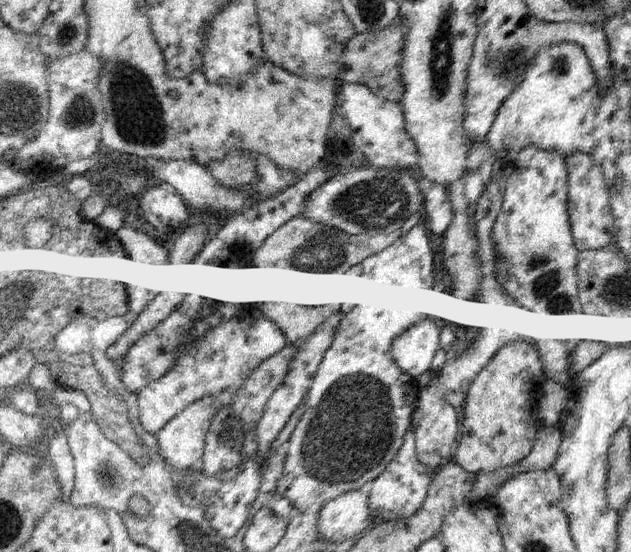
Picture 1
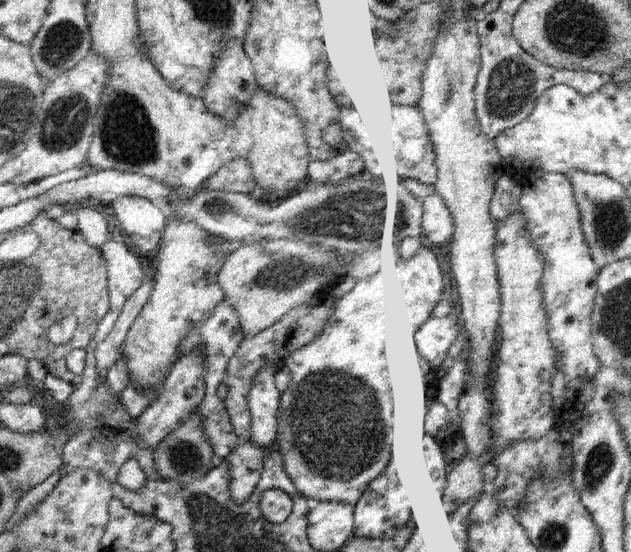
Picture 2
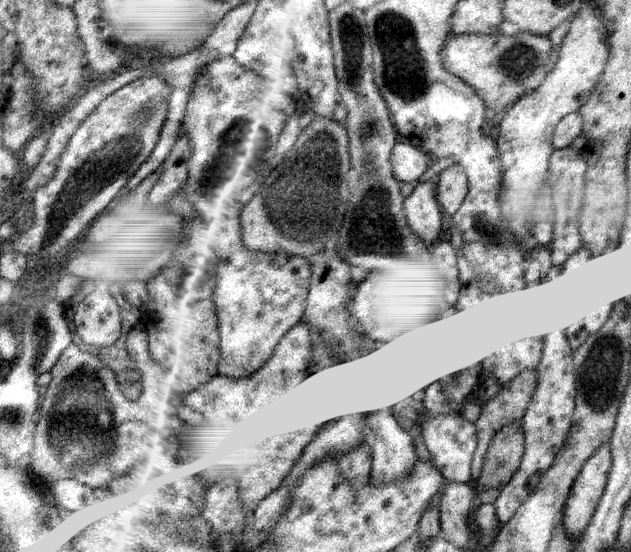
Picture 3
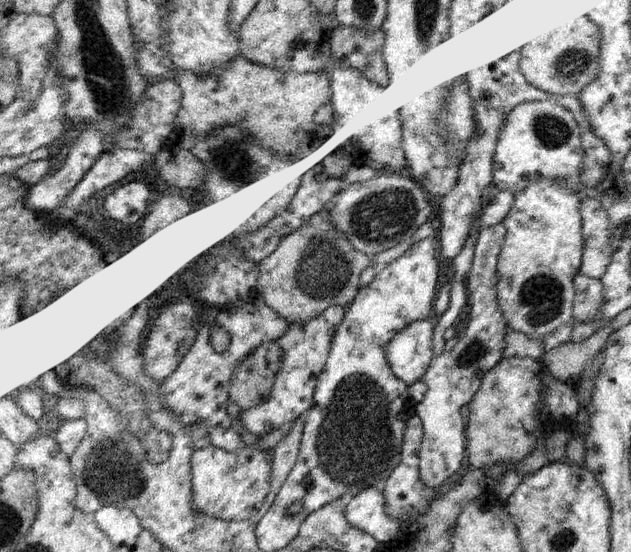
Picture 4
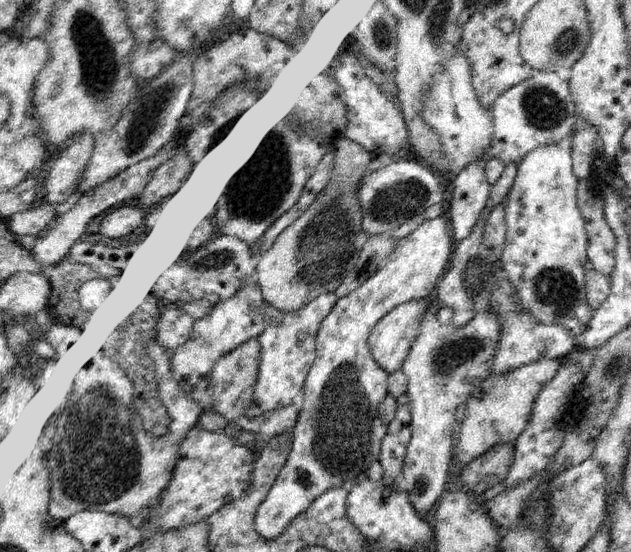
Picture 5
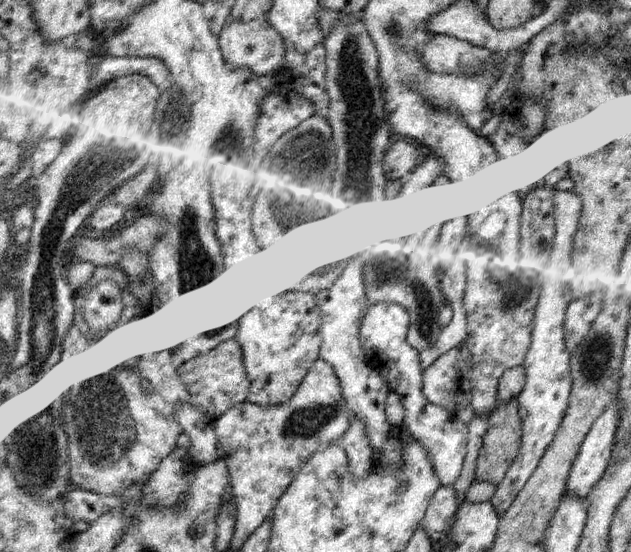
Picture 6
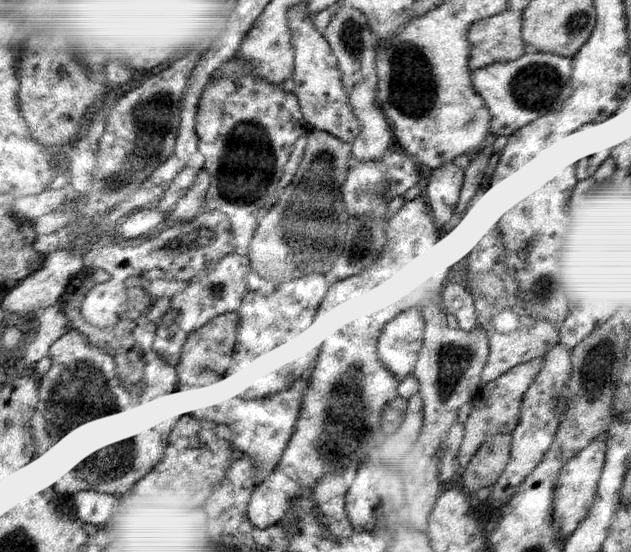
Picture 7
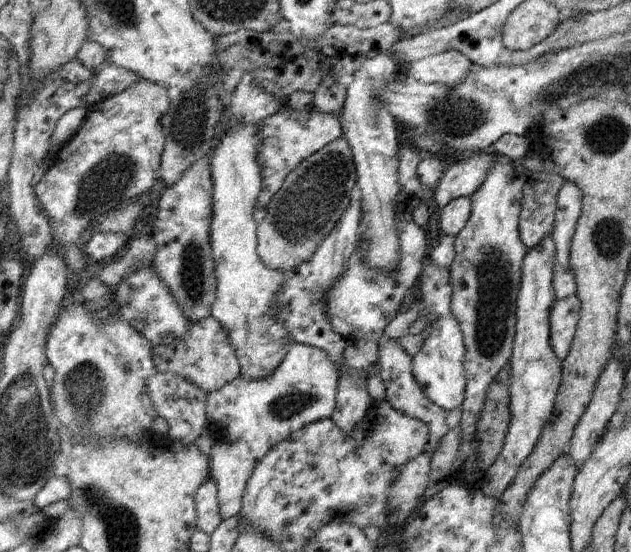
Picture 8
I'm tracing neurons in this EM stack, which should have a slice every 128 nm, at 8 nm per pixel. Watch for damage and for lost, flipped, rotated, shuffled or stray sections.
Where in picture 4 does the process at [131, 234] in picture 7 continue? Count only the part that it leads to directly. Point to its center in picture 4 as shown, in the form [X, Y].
[129, 204]

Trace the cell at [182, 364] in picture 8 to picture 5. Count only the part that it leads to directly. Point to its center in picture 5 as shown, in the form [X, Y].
[234, 385]

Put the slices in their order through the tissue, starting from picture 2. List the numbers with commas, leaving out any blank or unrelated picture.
2, 1, 4, 5, 7, 3, 6, 8

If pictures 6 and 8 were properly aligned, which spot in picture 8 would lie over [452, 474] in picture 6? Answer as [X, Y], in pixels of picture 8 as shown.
[437, 459]

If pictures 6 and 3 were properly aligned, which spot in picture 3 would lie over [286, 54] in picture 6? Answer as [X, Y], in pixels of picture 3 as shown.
[294, 55]

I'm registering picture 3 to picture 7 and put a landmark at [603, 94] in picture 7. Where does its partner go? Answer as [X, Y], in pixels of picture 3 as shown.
[595, 75]

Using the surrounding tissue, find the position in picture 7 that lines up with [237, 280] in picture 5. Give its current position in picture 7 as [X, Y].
[227, 257]

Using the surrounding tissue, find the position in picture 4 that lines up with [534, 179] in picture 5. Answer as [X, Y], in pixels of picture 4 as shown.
[535, 196]

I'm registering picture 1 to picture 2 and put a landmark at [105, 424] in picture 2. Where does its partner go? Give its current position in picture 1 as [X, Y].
[114, 446]

